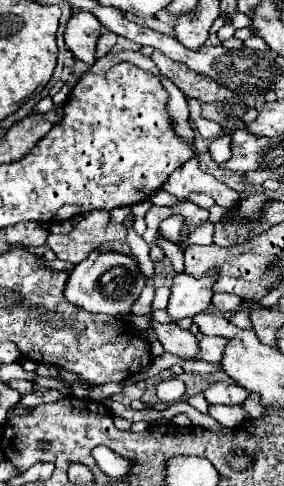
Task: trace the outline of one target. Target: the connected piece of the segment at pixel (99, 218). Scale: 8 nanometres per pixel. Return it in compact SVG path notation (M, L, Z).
M91 211L83 215L83 219L73 227L69 235L49 235L47 245L55 251L57 259L61 261L71 261L71 263L81 263L91 255L91 251L101 251L113 245L115 241L127 241L127 229L121 223L115 223L111 219L109 211Z

